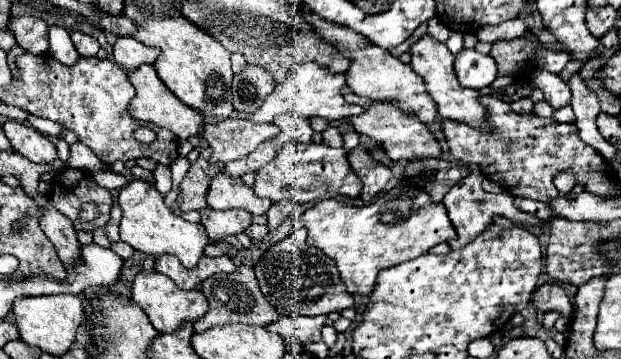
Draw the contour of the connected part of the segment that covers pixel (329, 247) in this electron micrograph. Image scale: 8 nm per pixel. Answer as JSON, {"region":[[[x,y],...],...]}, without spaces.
{"region":[[[396,186],[374,204],[362,208],[346,206],[338,200],[320,200],[296,218],[294,228],[306,228],[306,242],[336,262],[350,294],[370,294],[380,270],[414,260],[432,246],[456,238],[446,208],[430,202],[430,196],[422,190],[414,190],[414,186]]]}

